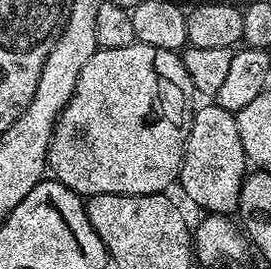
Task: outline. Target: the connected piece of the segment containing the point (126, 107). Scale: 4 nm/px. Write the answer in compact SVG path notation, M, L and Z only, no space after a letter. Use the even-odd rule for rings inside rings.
M135 42L123 49L99 48L84 65L71 100L55 122L48 167L53 178L78 195L156 195L175 186L182 173L188 133L196 110L188 69L174 51Z

